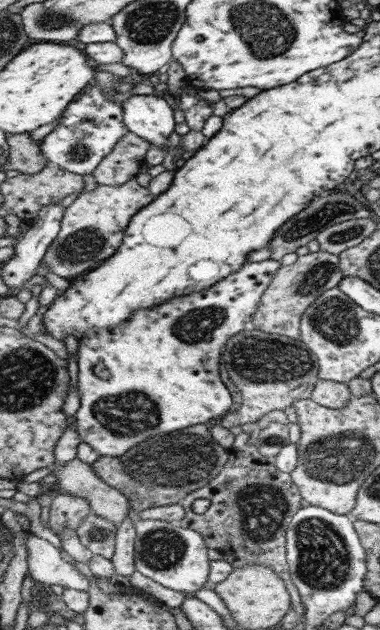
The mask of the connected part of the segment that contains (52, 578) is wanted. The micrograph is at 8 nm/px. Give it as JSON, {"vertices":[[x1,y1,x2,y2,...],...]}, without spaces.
{"vertices":[[30,533,26,535,24,544,28,556,27,572,34,581,46,586,61,586,78,592,87,591,90,580,71,564,64,562,58,549,48,541]]}

